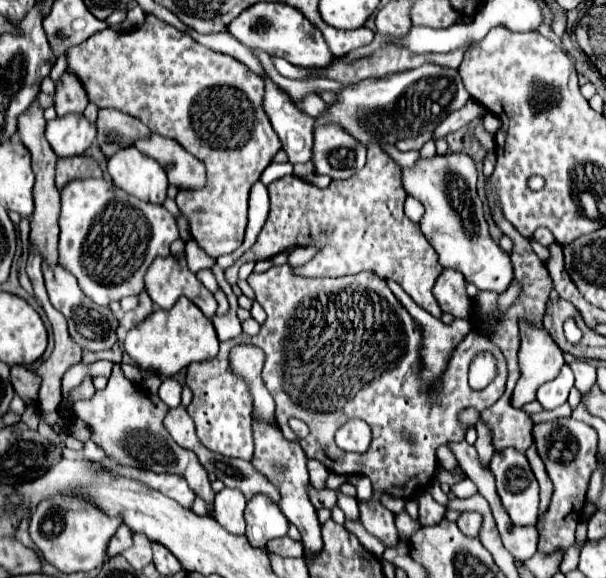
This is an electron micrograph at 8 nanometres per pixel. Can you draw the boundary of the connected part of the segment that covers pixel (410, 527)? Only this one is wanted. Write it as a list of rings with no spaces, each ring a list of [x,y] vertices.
[[[406,510],[396,514],[396,528],[398,528],[398,534],[400,534],[400,540],[408,542],[408,536],[412,532],[416,532],[416,528],[420,528],[420,522],[414,520]]]

